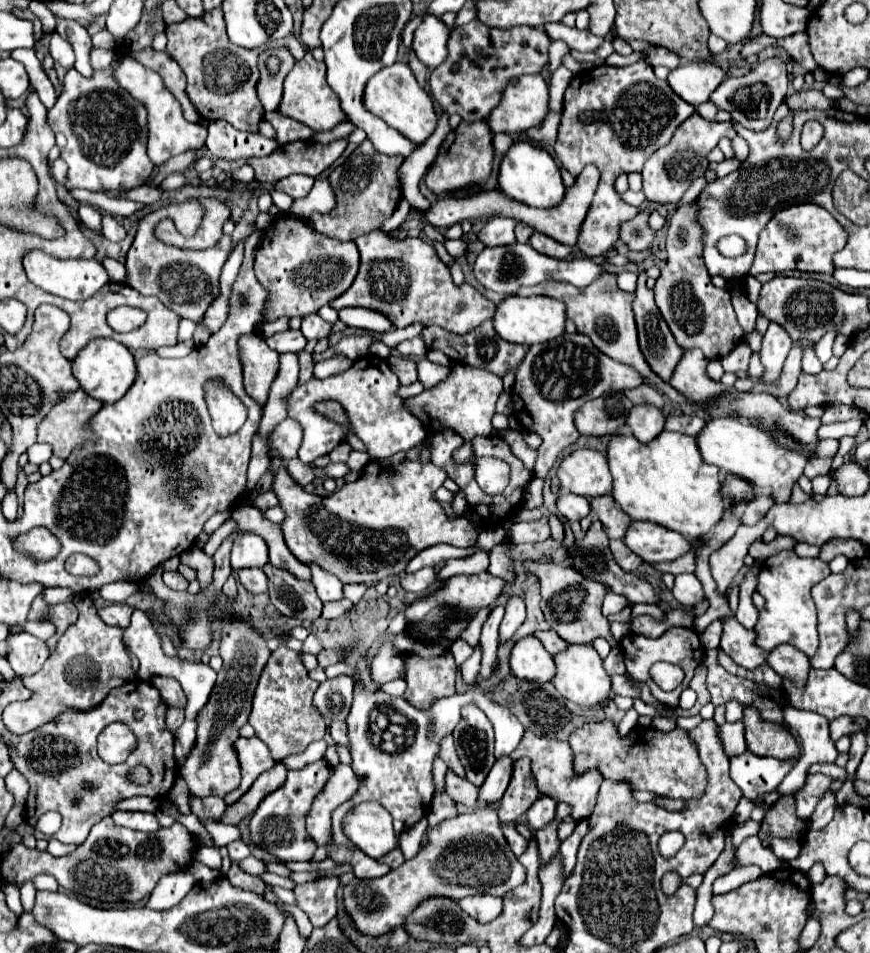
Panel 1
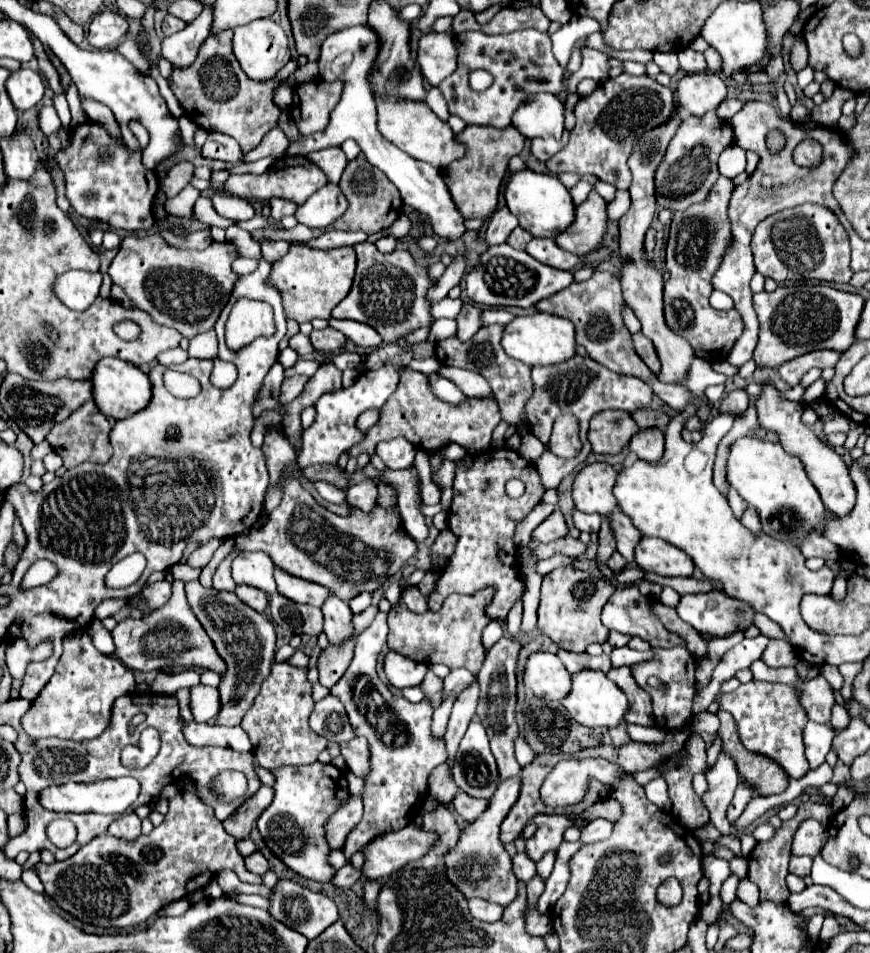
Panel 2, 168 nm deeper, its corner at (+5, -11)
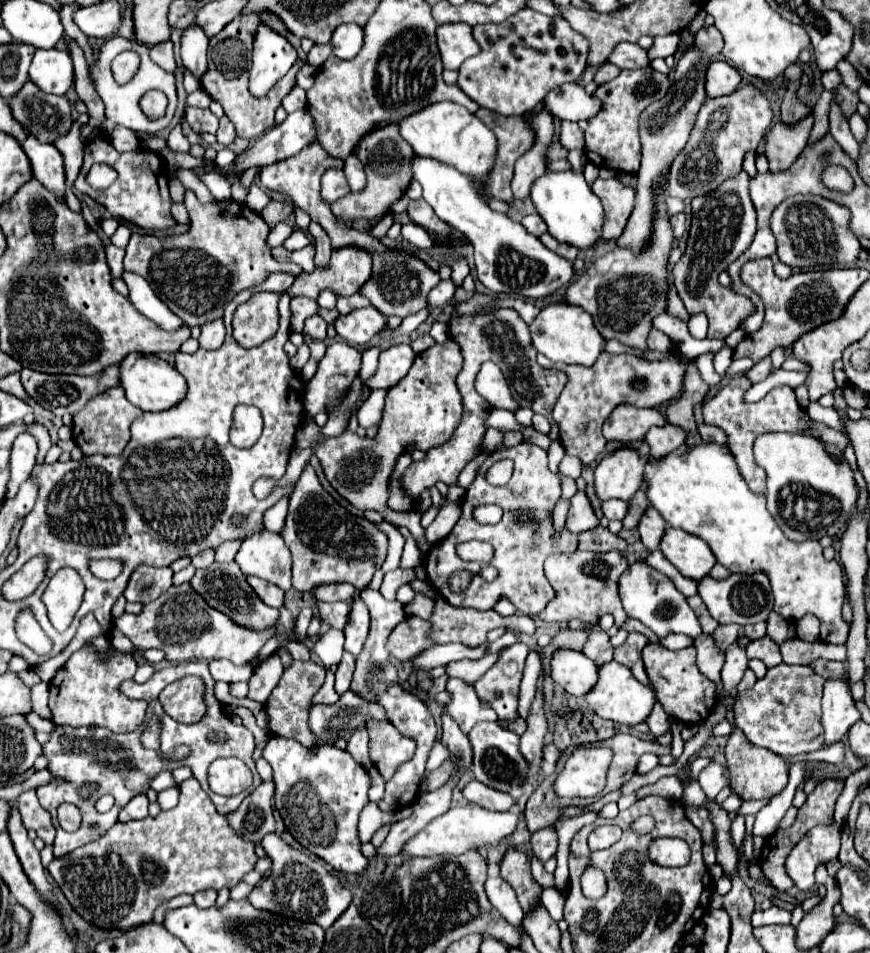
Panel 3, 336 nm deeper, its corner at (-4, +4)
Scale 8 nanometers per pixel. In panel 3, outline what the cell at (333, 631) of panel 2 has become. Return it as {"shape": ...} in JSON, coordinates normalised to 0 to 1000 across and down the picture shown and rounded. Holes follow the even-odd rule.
{"shape":[[[408,624],[408,631],[403,631],[403,647],[394,660],[397,664],[397,681],[401,685],[406,685],[408,689],[413,687],[417,675],[420,675],[420,668],[422,668],[422,662],[424,662],[424,641],[422,637],[417,635],[415,626]]]}

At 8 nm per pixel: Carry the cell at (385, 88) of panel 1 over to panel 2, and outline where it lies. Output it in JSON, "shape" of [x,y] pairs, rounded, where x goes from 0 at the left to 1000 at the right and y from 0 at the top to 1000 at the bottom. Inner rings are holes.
{"shape":[[[439,101],[432,103],[434,113],[434,139],[464,157],[469,164],[492,170],[499,176],[515,176],[520,170],[533,166],[536,153],[524,147],[524,141],[517,136],[515,128],[506,126],[490,107],[476,107],[476,105],[460,105],[455,101]]]}

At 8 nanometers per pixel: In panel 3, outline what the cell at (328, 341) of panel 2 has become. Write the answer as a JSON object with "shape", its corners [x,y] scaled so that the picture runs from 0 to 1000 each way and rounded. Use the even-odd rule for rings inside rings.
{"shape":[[[422,322],[408,324],[401,331],[390,331],[383,341],[394,358],[415,362],[426,358],[426,354],[431,354],[443,343],[443,333],[431,322]]]}

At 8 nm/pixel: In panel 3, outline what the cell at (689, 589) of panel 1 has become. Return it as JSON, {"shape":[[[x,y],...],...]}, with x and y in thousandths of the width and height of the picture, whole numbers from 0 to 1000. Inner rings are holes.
{"shape":[[[845,601],[831,610],[808,605],[808,610],[803,610],[803,624],[806,624],[808,633],[813,635],[817,647],[822,652],[826,652],[829,656],[836,656],[836,654],[847,654],[847,656],[872,654],[872,652],[879,652],[889,639],[886,614],[877,601],[868,601],[868,603]]]}

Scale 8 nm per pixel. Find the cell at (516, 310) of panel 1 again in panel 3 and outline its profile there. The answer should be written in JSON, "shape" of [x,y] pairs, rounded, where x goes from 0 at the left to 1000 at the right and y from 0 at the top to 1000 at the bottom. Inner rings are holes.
{"shape":[[[633,318],[620,326],[620,331],[608,341],[610,358],[620,370],[624,370],[636,381],[666,381],[682,383],[689,370],[695,364],[695,356],[682,341],[682,335],[675,326],[654,318]]]}

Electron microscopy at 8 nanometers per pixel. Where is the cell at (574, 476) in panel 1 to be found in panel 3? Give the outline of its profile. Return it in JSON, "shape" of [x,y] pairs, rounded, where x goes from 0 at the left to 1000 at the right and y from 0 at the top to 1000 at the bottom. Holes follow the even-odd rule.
{"shape":[[[723,469],[695,477],[684,490],[684,517],[689,524],[725,526],[739,507],[741,482]]]}

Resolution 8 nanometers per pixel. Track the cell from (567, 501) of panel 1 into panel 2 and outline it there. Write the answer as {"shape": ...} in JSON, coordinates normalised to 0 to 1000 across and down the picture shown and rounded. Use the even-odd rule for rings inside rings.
{"shape":[[[660,535],[657,539],[660,544],[660,550],[667,558],[687,558],[690,556],[690,550],[692,550],[692,541],[690,539],[671,539],[671,537],[664,537]]]}

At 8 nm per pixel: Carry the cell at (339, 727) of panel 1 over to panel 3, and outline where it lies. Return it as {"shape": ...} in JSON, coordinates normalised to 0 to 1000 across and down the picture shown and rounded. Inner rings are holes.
{"shape":[[[422,757],[424,792],[436,811],[447,820],[454,807],[475,794],[477,778],[463,773],[447,757]]]}

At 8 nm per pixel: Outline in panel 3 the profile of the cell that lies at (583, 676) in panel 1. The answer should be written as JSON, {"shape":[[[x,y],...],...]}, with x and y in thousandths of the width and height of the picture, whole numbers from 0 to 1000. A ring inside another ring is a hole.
{"shape":[[[702,694],[689,700],[689,715],[684,717],[684,723],[675,727],[672,736],[693,754],[700,754],[714,761],[732,761],[732,759],[739,759],[744,750],[748,748],[751,738],[753,738],[753,727],[744,719],[730,715],[728,706],[718,698]]]}

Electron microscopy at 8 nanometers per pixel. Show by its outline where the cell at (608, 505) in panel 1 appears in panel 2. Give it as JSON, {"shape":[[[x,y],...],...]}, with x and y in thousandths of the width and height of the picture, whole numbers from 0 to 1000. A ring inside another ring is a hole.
{"shape":[[[715,537],[701,539],[699,546],[706,554],[706,562],[708,562],[708,569],[710,569],[710,579],[722,590],[729,590],[729,577],[731,577],[736,565],[738,565],[738,558],[733,558],[733,554],[729,554],[726,546]]]}

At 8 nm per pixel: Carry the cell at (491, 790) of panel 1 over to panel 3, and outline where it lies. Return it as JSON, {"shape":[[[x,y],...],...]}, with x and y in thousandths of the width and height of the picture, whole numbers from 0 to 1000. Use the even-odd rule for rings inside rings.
{"shape":[[[603,675],[580,679],[574,687],[574,694],[544,719],[551,733],[562,738],[576,757],[590,757],[597,752],[597,719],[606,687],[608,679]]]}

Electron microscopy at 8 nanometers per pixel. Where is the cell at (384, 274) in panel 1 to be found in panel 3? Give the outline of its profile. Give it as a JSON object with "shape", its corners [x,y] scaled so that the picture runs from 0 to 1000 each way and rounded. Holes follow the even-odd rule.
{"shape":[[[447,261],[443,265],[429,268],[426,291],[413,307],[417,312],[422,312],[426,316],[426,320],[431,320],[431,324],[436,324],[436,328],[440,328],[443,333],[456,331],[456,333],[466,335],[468,331],[479,328],[491,320],[491,307],[500,301],[502,295],[505,295],[502,284],[495,282],[489,274],[484,274],[482,270],[477,270],[468,263]]]}

